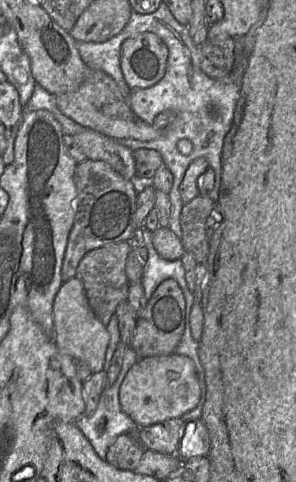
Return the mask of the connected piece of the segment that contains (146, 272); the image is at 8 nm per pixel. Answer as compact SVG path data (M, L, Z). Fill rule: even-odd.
M144 227L138 228L136 231L138 240L148 251L148 258L143 266L141 279L145 297L148 301L161 282L166 279L174 279L184 293L187 320L194 303L194 295L187 287L182 261L168 261L161 258L153 246L151 233L151 231L146 230Z

